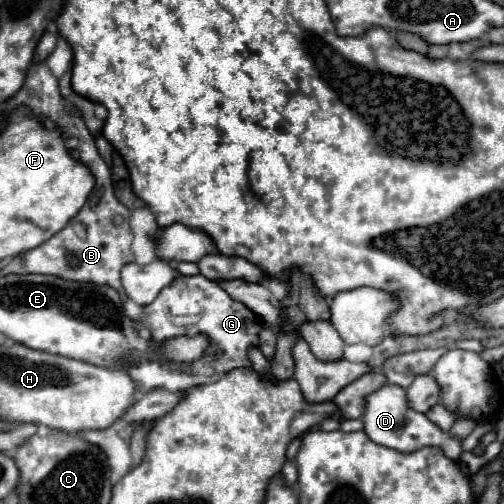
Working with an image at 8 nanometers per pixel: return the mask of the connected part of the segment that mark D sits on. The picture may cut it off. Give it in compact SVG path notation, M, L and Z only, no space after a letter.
M384 384L376 392L370 392L364 398L364 402L366 402L366 408L362 414L364 416L362 418L364 432L376 444L382 444L382 446L388 446L388 448L394 448L400 452L412 452L412 450L418 450L422 446L438 446L448 458L453 460L458 460L462 454L462 440L436 428L436 424L432 424L426 414L410 408L404 388L400 388L396 384Z

